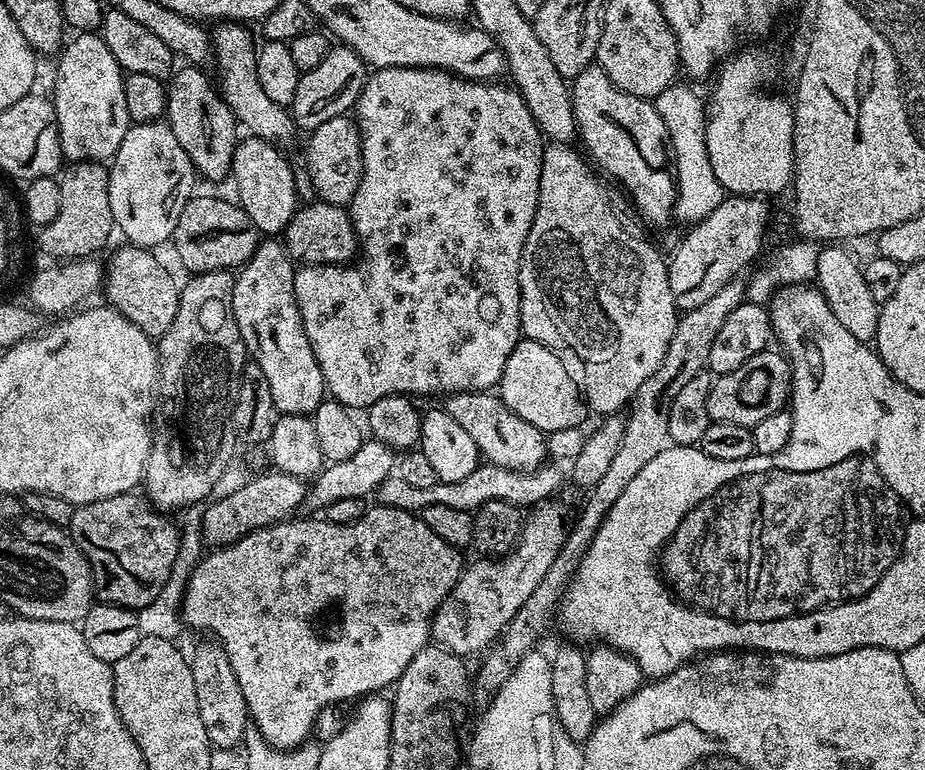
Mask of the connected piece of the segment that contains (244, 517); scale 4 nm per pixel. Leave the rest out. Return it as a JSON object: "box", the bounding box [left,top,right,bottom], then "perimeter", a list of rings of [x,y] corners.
{"box":[203,470,309,546],"perimeter":[[[267,470],[261,476],[248,478],[240,490],[220,499],[213,499],[203,509],[203,543],[208,546],[232,544],[238,538],[271,524],[281,524],[289,519],[297,507],[303,505],[309,485],[299,476]]]}

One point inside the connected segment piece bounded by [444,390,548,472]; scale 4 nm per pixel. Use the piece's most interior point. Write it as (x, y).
(503, 439)

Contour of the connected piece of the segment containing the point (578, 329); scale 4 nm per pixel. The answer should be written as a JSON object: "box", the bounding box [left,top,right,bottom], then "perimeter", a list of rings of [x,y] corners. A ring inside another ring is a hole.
{"box":[520,142,678,414],"perimeter":[[[552,142],[544,149],[538,210],[520,259],[520,331],[527,339],[558,354],[562,366],[579,384],[580,394],[591,411],[593,408],[599,414],[616,414],[629,407],[638,386],[666,358],[678,309],[670,290],[665,257],[660,257],[650,241],[628,232],[604,197],[593,165],[581,156],[567,143]]]}

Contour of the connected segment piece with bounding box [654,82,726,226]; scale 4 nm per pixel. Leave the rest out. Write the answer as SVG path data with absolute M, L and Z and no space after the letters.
M673 82L670 86L666 86L666 90L662 90L662 94L655 96L654 103L658 114L662 118L662 122L666 122L668 142L671 151L674 153L674 171L676 174L676 206L674 216L677 221L680 219L684 226L691 226L713 212L723 202L726 193L724 187L718 182L718 178L714 178L714 170L710 166L710 154L706 154L708 109L705 97L700 97L691 88L691 86L693 87L691 83L688 83L689 85L680 83Z

